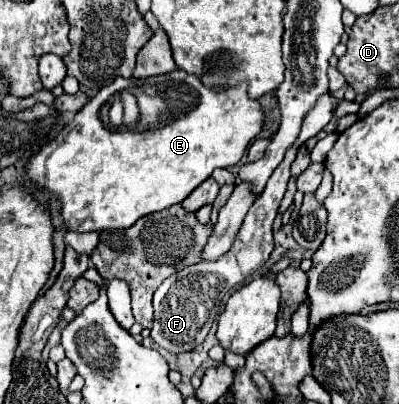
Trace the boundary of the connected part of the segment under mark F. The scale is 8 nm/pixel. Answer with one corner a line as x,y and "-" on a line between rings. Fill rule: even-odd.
327,92
327,94
319,96
317,104
303,118
303,124
301,124
301,130
299,130
299,136
297,136
295,144
291,144
291,148
285,152
285,158
281,160
281,164
275,168
275,172
267,180
265,190
261,192
261,196
249,208
249,212
245,216
245,222
243,222
231,250
227,254
223,254
217,262
199,262
199,264
183,268
181,272
175,272
173,276
165,278
163,284
155,290
155,294
153,294
155,324
151,328
151,338
161,348
165,348
167,352
173,352
173,354
181,354
181,352
189,352
197,344
201,344
205,340
211,324
215,322
215,318
219,314
221,300
233,288
239,288
245,278
249,278
257,268
261,268
269,260
269,254
273,250
273,230
271,230
271,226
273,226
273,220
277,216
279,202
285,194
287,182
291,178
289,166
295,160
297,148
301,144
305,144
307,138
311,138
319,130
323,130
325,124
329,124
331,118
333,118
333,106
331,106
331,94

